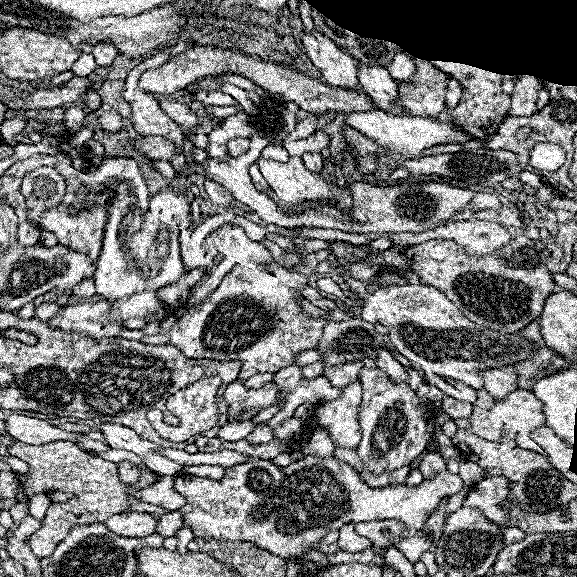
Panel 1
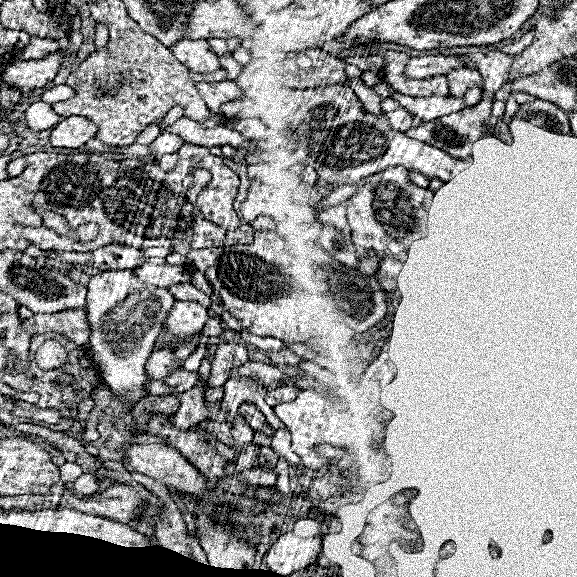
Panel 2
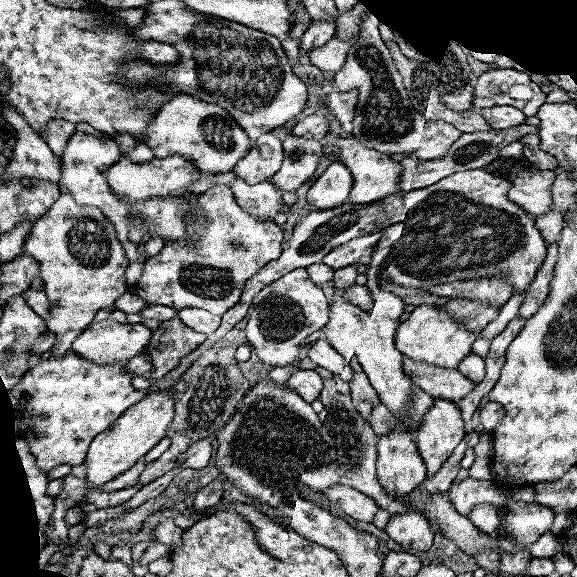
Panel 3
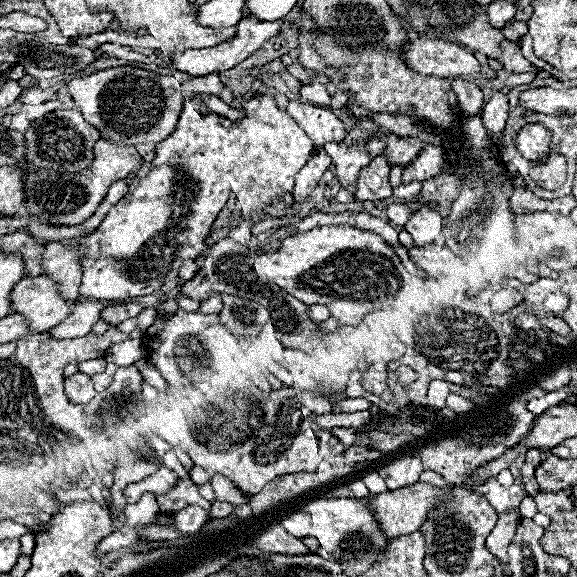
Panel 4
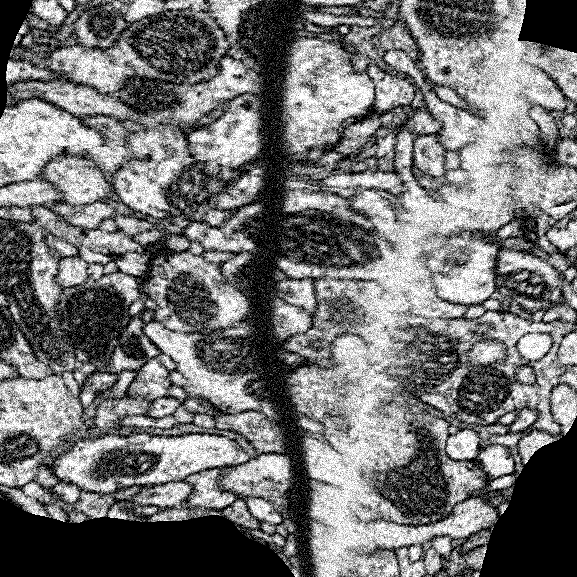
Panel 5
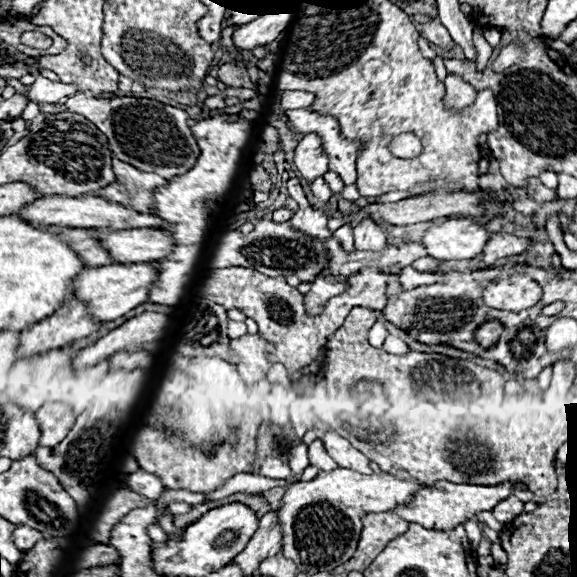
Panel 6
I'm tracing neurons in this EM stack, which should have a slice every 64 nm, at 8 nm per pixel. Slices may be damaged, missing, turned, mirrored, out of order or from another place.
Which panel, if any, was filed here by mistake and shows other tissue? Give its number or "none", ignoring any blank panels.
3

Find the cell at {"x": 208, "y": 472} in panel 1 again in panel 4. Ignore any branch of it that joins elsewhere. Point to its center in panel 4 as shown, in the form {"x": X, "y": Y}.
{"x": 345, "y": 436}

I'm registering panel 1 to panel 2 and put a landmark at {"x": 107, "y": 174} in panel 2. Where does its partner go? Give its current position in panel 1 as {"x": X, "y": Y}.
{"x": 74, "y": 401}

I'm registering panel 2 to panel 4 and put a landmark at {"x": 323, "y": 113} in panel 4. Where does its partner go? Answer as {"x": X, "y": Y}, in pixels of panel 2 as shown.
{"x": 264, "y": 437}

